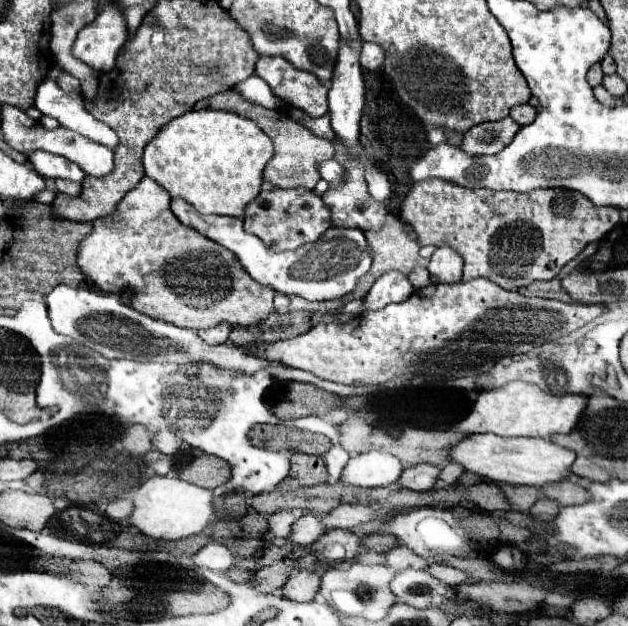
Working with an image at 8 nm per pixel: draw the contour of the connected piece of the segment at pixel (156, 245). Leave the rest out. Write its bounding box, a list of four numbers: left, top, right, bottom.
[77,176,275,330]

